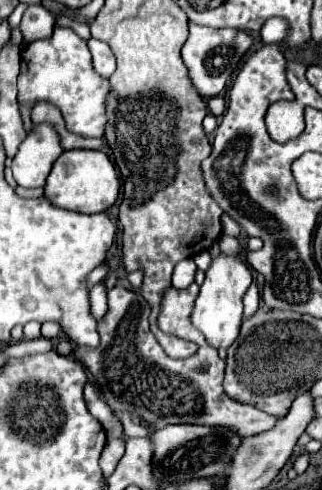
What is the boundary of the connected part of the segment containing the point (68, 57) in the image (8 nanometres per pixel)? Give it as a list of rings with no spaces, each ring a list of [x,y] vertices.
[[[56,27],[54,33],[48,39],[38,39],[34,43],[28,43],[22,49],[22,63],[20,63],[20,75],[18,75],[18,101],[26,105],[34,105],[34,101],[50,101],[54,103],[66,121],[66,129],[84,135],[84,137],[102,137],[104,123],[106,123],[106,111],[104,111],[104,99],[108,95],[108,79],[102,79],[92,69],[90,49],[84,39],[80,39],[74,29],[70,27]]]

